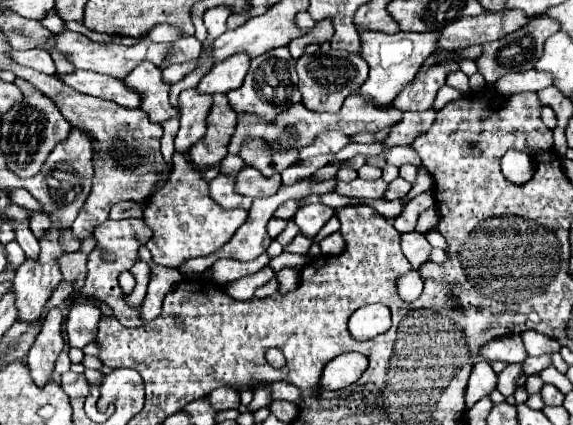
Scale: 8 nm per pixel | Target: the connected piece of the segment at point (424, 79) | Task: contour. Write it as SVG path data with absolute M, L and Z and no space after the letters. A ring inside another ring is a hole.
M448 61L430 67L426 73L418 73L412 83L408 83L402 93L394 99L394 107L400 111L426 111L434 105L438 89L444 85L444 79L450 71L456 71L458 63Z

